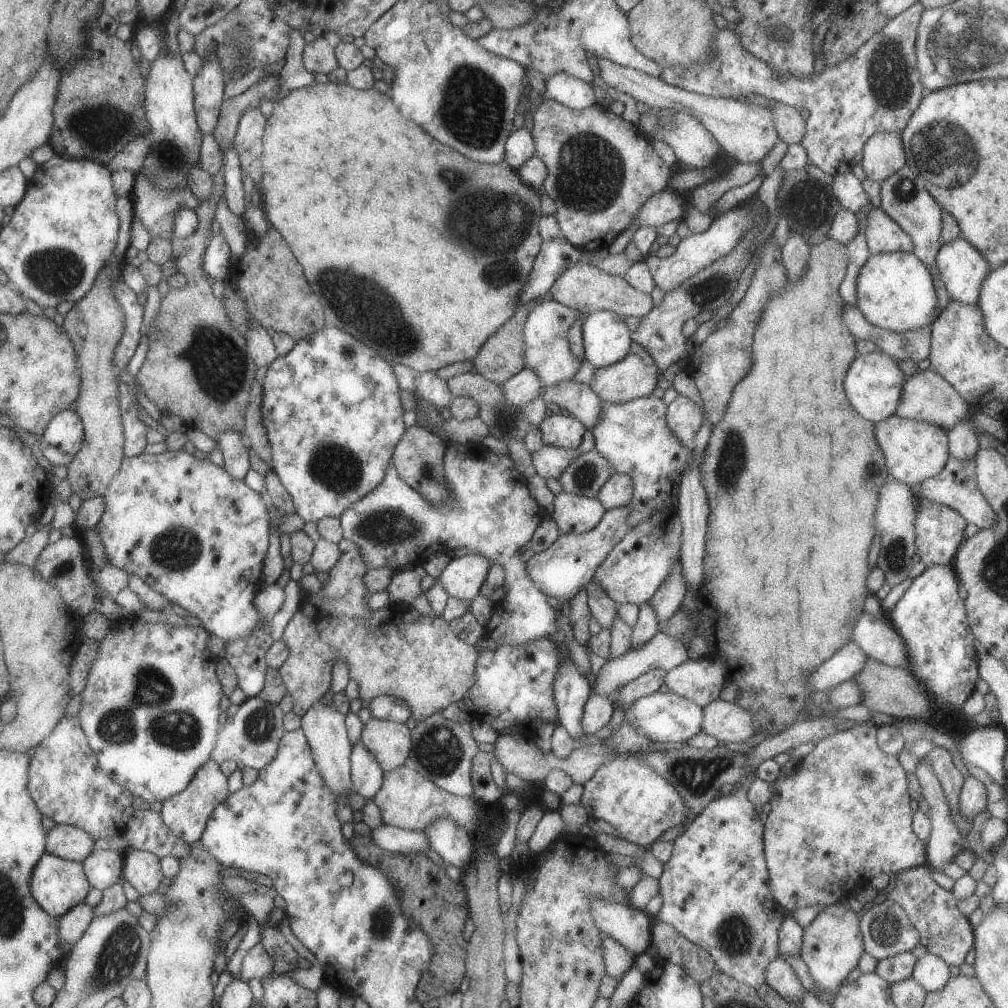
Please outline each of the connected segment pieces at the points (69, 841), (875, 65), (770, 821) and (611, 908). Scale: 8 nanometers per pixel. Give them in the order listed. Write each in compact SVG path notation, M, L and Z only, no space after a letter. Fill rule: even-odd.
M55 825L46 835L45 853L65 861L82 861L94 850L94 839L81 828Z
M920 3L909 6L889 19L880 32L865 40L851 56L839 60L835 66L825 65L818 74L811 72L803 78L777 76L771 66L743 50L735 32L719 27L711 40L715 48L711 60L687 70L680 66L662 68L658 77L665 84L709 97L740 99L753 92L798 111L807 110L805 134L799 143L805 149L809 163L834 177L851 172L862 159L862 146L870 136L880 132L900 133L924 97L923 84L916 72L914 48L924 10Z
M871 722L859 723L855 727L836 731L833 735L828 735L823 739L819 739L814 743L814 748L798 761L797 766L789 775L785 770L772 783L770 788L771 797L768 801L771 810L765 820L763 830L763 851L766 870L768 871L768 888L770 889L771 897L785 912L793 912L799 908L811 907L820 905L833 905L836 902L843 901L843 893L851 892L851 886L855 887L867 886L872 877L883 872L889 874L890 877L895 877L897 874L905 870L926 865L924 844L921 843L912 832L912 815L909 807L910 798L907 792L907 774L903 771L896 756L891 756L883 753L876 744L875 730L877 727Z
M593 899L589 907L591 919L601 934L612 937L633 956L646 952L651 942L653 919L629 904Z

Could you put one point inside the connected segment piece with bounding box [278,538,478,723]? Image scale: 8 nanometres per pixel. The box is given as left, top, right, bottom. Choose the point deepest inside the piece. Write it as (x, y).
(422, 663)

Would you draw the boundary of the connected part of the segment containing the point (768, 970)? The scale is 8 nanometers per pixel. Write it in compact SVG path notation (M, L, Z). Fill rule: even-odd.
M780 957L771 960L765 968L766 984L782 999L800 1004L801 994L804 992L798 977Z

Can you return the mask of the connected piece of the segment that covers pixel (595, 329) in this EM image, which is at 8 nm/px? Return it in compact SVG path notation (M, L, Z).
M609 310L591 311L584 315L583 322L581 322L581 334L584 360L595 368L619 362L624 356L627 356L632 343L631 331L623 322L623 317Z

